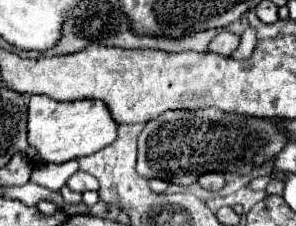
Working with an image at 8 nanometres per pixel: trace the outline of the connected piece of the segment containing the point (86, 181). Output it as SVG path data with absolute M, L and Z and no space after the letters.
M84 171L74 173L74 175L68 179L66 185L68 185L72 191L80 191L80 193L84 193L84 191L98 191L98 187L100 187L98 179L94 179L90 173L84 173Z

